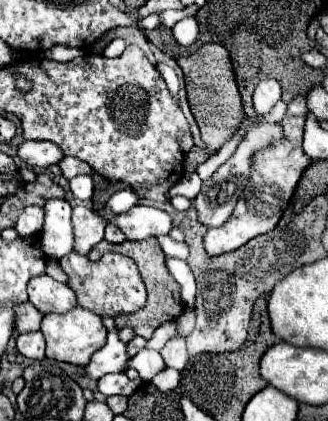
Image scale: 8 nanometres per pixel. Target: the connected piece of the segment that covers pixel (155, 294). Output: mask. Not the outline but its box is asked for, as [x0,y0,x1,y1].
[87,237,183,339]

